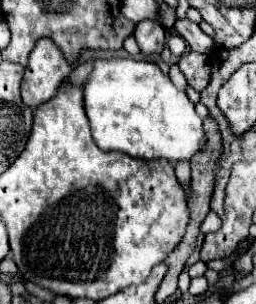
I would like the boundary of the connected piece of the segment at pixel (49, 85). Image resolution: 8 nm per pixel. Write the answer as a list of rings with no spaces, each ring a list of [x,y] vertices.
[[[39,38],[35,44],[25,78],[21,82],[21,96],[29,108],[37,108],[55,96],[61,80],[73,70],[73,64],[63,56],[53,38]]]

